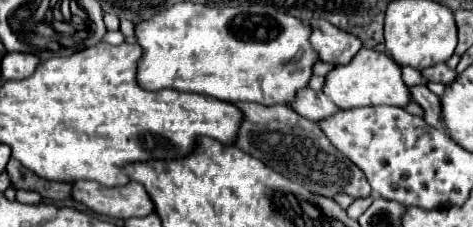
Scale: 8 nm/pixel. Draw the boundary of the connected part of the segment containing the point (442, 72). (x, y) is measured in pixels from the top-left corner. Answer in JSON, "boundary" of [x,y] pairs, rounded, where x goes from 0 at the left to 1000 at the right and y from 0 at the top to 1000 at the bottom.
{"boundary":[[[932,278],[932,286],[907,295],[903,313],[894,313],[894,339],[899,339],[903,357],[928,357],[928,366],[937,366],[937,374],[949,374],[949,366],[962,357],[966,313],[962,313],[962,304],[949,304],[941,278]]]}

